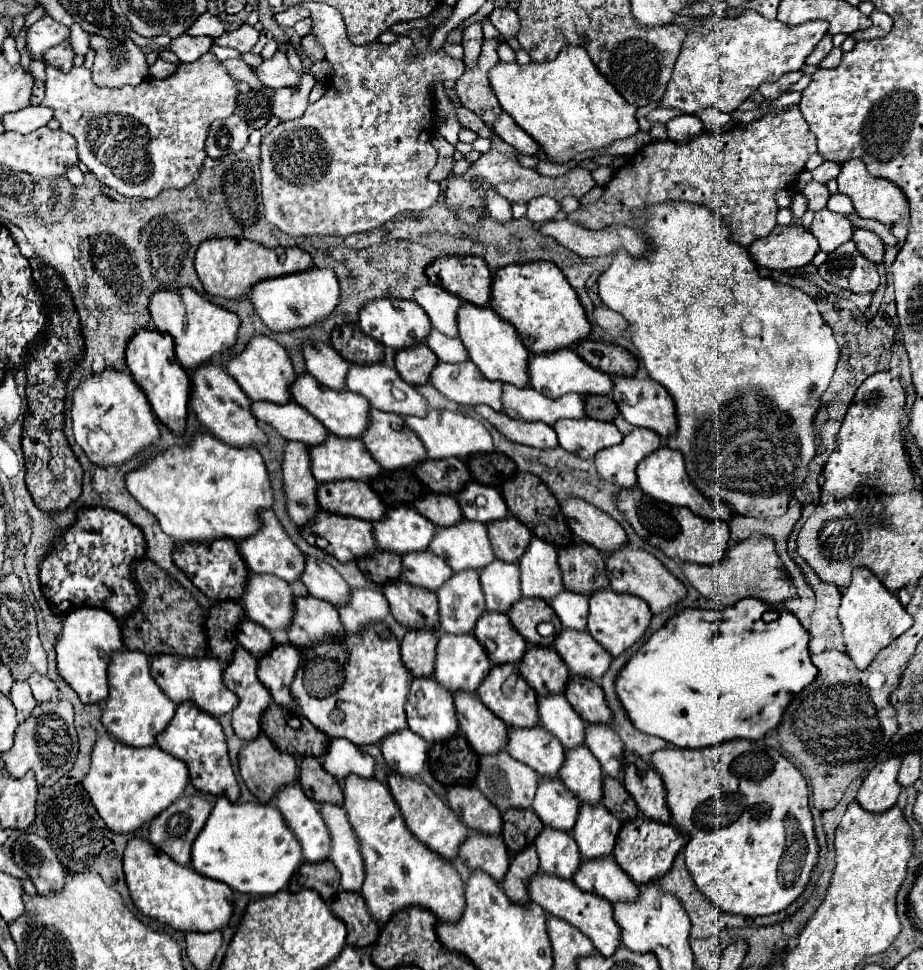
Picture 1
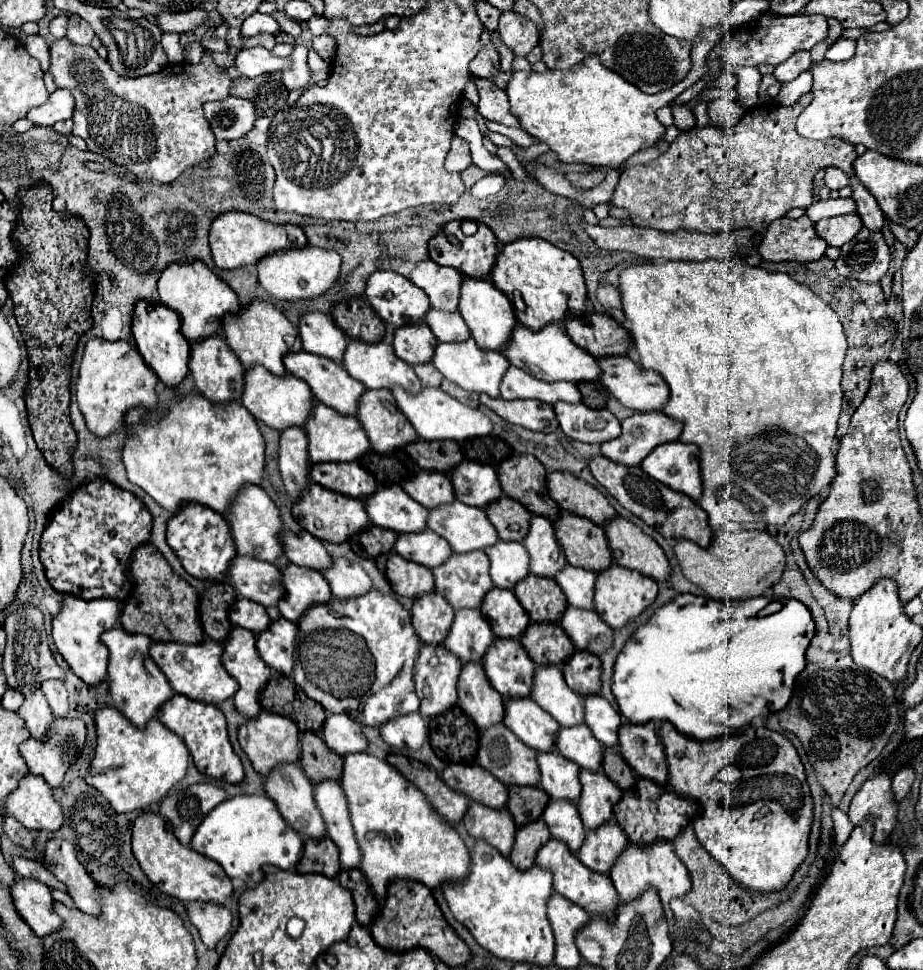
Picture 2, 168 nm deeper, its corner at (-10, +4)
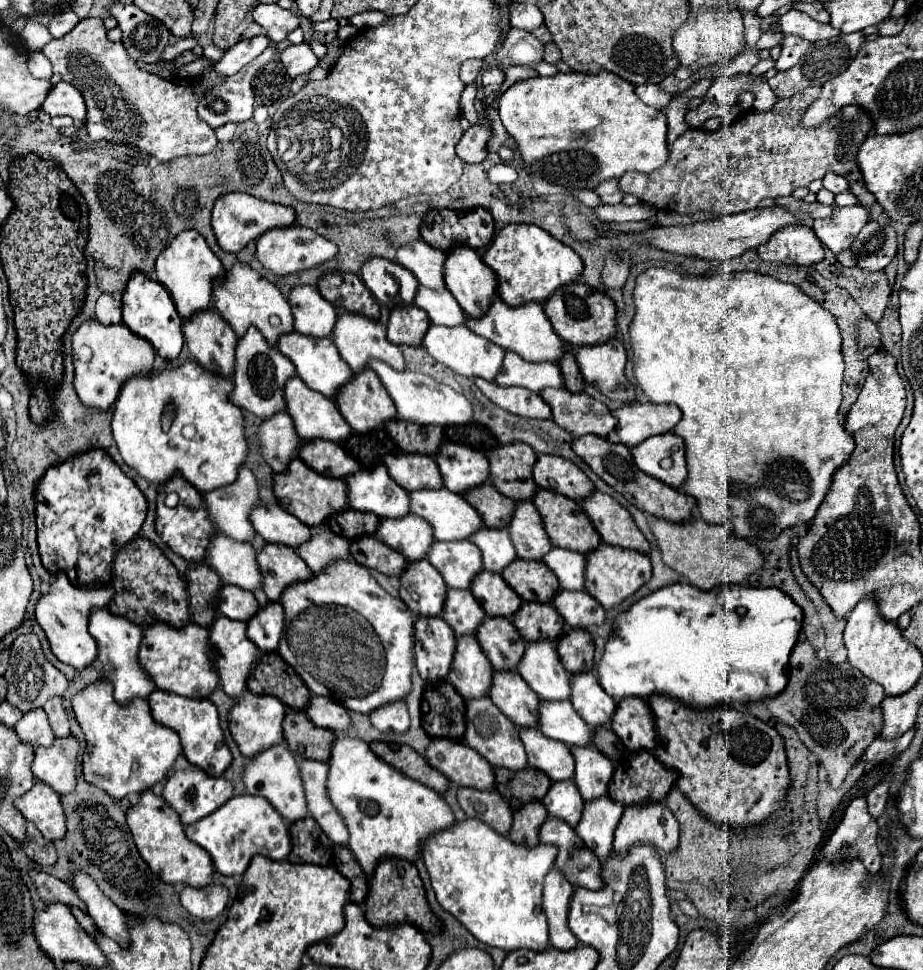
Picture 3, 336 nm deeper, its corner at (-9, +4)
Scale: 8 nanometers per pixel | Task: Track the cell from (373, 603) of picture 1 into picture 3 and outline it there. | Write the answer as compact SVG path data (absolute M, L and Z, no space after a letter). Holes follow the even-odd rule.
M321 530L309 538L309 544L301 544L297 554L307 562L313 572L321 572L329 562L345 558L351 560L349 542L343 536L337 536L331 530Z

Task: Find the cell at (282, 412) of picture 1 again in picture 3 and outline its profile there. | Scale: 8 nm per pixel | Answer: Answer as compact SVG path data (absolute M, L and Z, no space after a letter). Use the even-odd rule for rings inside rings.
M249 328L245 336L239 338L237 344L237 362L235 362L235 374L233 374L233 392L231 392L231 402L253 412L259 418L269 418L275 412L285 410L285 398L283 398L283 386L287 378L295 376L293 364L277 352L277 348L269 348L265 344L265 338L257 328Z

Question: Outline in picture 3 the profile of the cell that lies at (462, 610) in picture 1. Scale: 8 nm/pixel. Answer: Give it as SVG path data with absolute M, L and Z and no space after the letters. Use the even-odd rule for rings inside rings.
M469 540L433 542L427 560L439 570L449 588L469 590L471 580L483 568L479 548Z

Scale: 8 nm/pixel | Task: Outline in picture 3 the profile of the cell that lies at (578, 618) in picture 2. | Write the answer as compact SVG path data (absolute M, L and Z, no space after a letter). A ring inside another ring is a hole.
M559 590L551 602L571 628L591 628L605 620L605 610L585 590L581 592Z

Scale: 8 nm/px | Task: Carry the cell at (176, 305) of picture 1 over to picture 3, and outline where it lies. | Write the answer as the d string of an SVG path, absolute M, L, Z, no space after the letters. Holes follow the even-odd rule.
M185 230L177 234L169 248L165 248L165 252L161 252L157 258L157 280L171 294L181 318L189 318L191 314L209 308L213 296L213 280L223 276L225 268L221 260L211 252L205 238L197 230Z

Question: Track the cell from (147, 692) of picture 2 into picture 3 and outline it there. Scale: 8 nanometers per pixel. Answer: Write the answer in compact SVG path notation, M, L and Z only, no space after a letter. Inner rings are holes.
M95 608L89 614L89 634L99 644L97 656L103 662L103 670L105 670L103 676L115 686L115 700L119 704L127 704L137 696L147 698L155 690L155 684L145 674L145 670L139 666L139 660L137 660L139 644L143 638L143 628L139 624L125 620L125 616L113 616L107 608Z

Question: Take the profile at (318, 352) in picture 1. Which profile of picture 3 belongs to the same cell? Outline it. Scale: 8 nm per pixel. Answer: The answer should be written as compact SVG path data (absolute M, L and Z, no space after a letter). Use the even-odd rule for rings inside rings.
M293 286L289 292L289 304L293 310L293 328L305 336L331 336L337 320L337 312L329 300L325 300L313 286Z

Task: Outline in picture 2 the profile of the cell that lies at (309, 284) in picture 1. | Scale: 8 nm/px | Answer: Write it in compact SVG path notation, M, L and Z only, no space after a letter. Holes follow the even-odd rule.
M306 246L302 250L284 250L272 256L262 258L258 262L258 280L260 286L280 302L294 302L294 300L314 300L326 294L340 276L340 256L334 250Z

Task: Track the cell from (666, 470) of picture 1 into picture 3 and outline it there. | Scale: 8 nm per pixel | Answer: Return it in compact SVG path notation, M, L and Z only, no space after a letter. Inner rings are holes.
M673 432L651 436L631 450L633 460L645 474L679 488L687 478L685 468L685 444Z

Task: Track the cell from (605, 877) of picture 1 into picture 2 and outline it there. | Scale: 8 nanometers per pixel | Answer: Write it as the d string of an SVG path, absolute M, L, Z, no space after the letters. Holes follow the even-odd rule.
M610 822L586 834L586 840L578 852L578 858L586 868L598 874L608 874L618 862L620 854L628 848L626 842L628 838L620 830L620 826L616 822Z

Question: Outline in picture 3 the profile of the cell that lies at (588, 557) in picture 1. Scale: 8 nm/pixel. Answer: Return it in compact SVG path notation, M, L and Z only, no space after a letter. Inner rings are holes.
M537 488L533 504L543 518L547 536L553 546L585 554L597 548L597 544L601 542L597 530L589 522L577 500L569 500L567 496Z

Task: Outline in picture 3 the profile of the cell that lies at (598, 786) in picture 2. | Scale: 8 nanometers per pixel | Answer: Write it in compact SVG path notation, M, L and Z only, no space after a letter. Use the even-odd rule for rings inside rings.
M593 744L589 748L571 748L575 758L575 784L583 800L593 800L607 794L609 782L613 778L613 762L607 756L601 756Z

